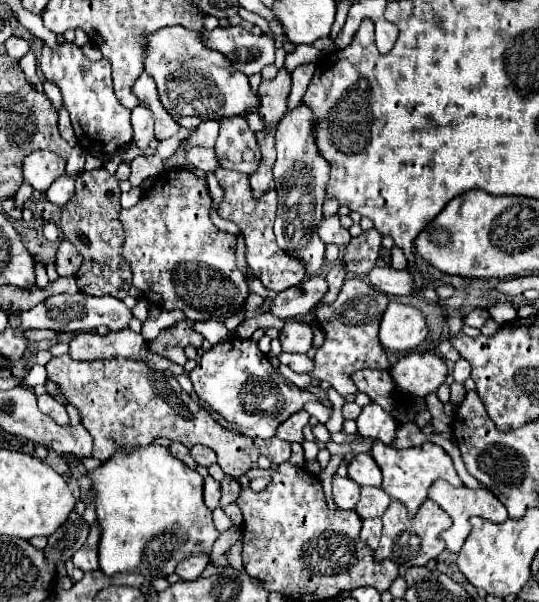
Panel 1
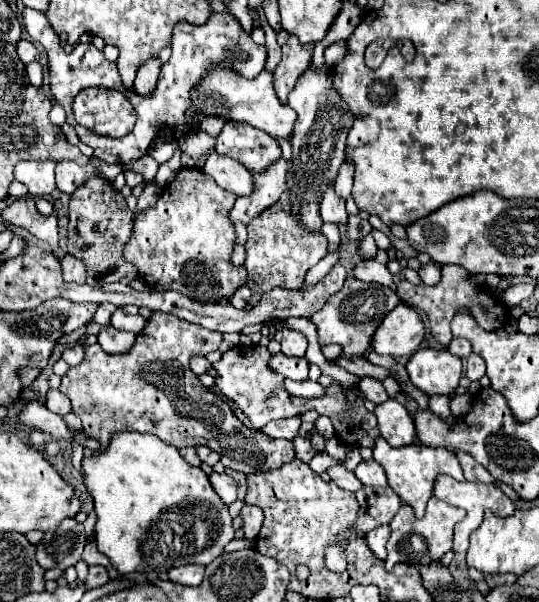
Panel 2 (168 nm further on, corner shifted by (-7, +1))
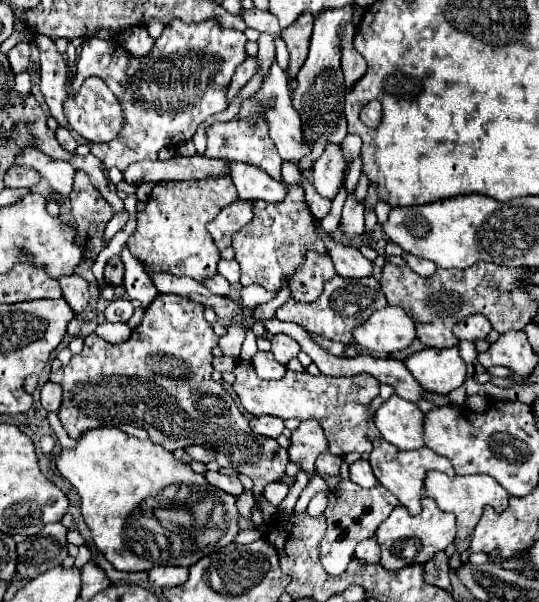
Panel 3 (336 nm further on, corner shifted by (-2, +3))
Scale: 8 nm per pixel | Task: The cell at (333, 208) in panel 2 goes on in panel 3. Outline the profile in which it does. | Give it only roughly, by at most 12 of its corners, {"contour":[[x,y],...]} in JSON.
{"contour":[[327,143],[313,165],[315,189],[333,199],[343,183],[341,145]]}

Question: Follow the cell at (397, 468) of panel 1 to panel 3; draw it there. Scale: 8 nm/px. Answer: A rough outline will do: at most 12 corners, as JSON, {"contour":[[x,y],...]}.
{"contour":[[373,441],[377,481],[411,515],[421,513],[427,471],[455,475],[429,447],[401,451]]}

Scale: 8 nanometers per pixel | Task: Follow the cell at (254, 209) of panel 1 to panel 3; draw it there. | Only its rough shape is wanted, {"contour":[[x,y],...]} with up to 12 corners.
{"contour":[[303,189],[253,201],[233,235],[241,285],[277,293],[303,251],[325,253]]}

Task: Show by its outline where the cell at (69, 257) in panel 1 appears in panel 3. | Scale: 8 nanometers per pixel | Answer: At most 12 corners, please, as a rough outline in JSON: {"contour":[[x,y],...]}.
{"contour":[[81,275],[59,277],[63,299],[75,315],[87,309],[89,283]]}

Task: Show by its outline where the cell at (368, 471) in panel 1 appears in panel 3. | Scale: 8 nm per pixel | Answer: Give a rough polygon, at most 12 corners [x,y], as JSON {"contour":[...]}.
{"contour":[[369,461],[349,465],[349,479],[365,489],[377,485]]}

